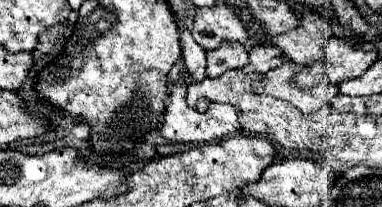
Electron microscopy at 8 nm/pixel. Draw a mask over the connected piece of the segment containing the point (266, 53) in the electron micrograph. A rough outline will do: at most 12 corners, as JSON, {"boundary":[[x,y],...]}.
{"boundary":[[276,45],[250,49],[246,73],[268,73],[286,57]]}

